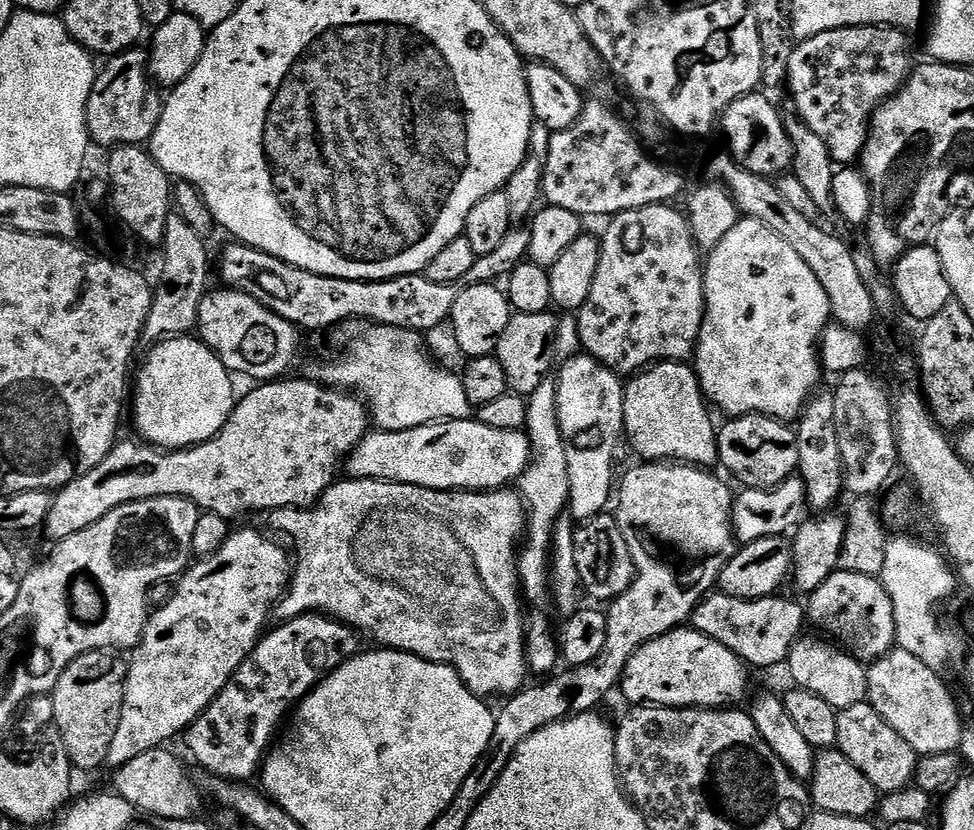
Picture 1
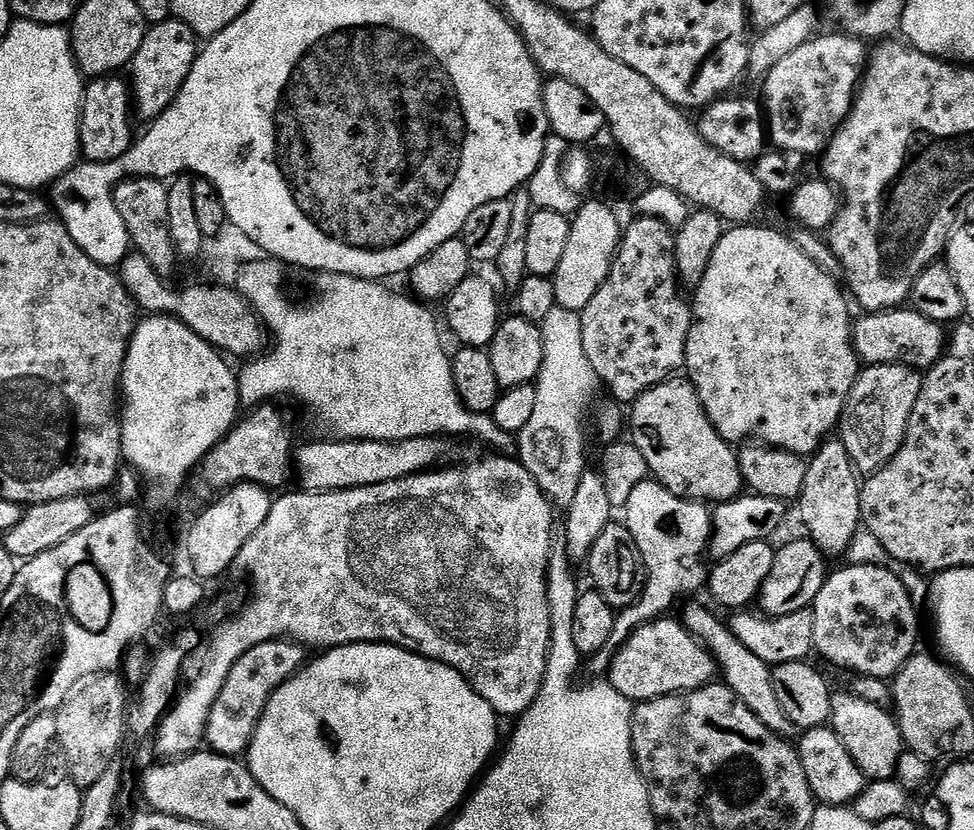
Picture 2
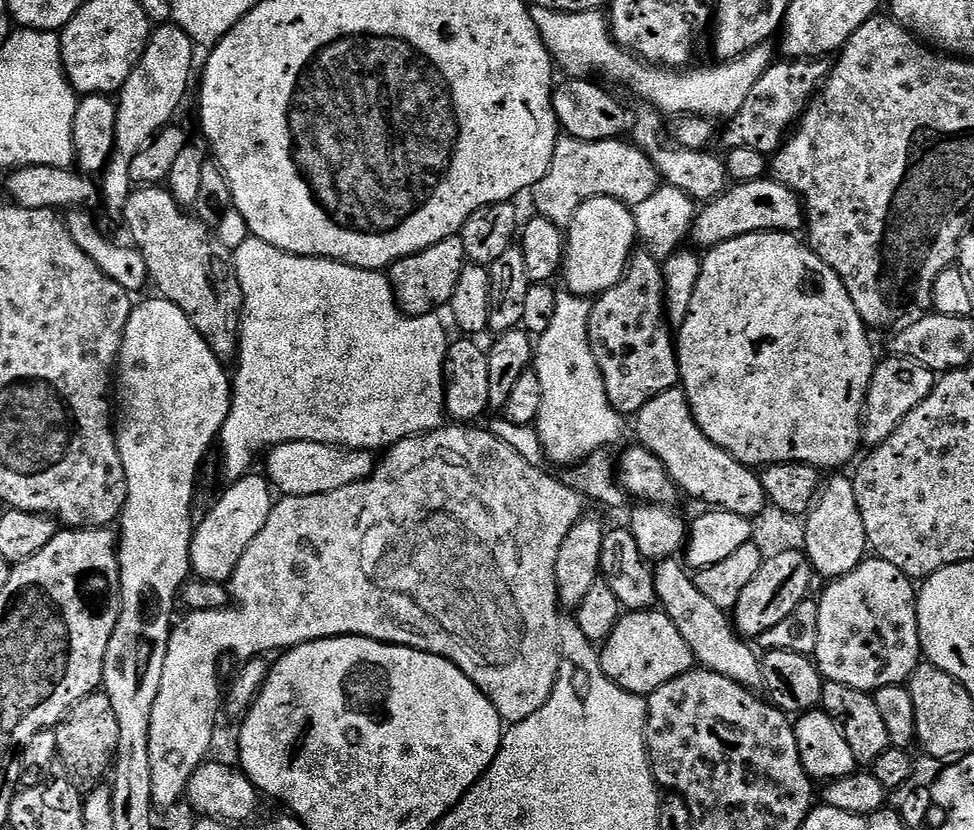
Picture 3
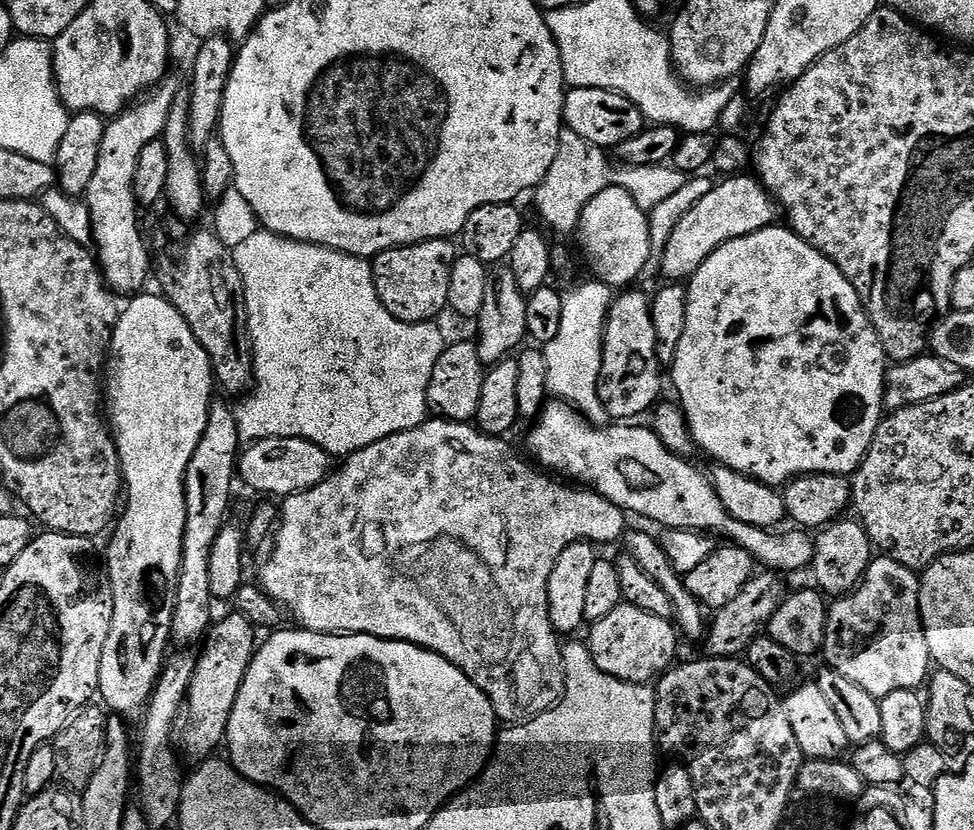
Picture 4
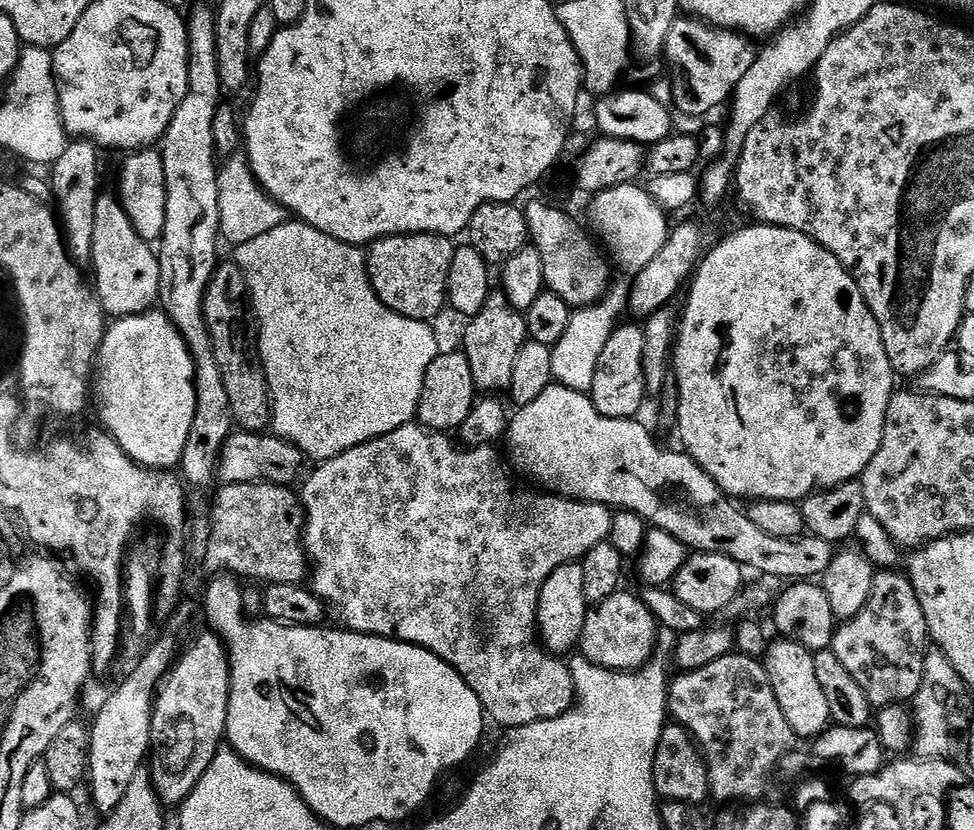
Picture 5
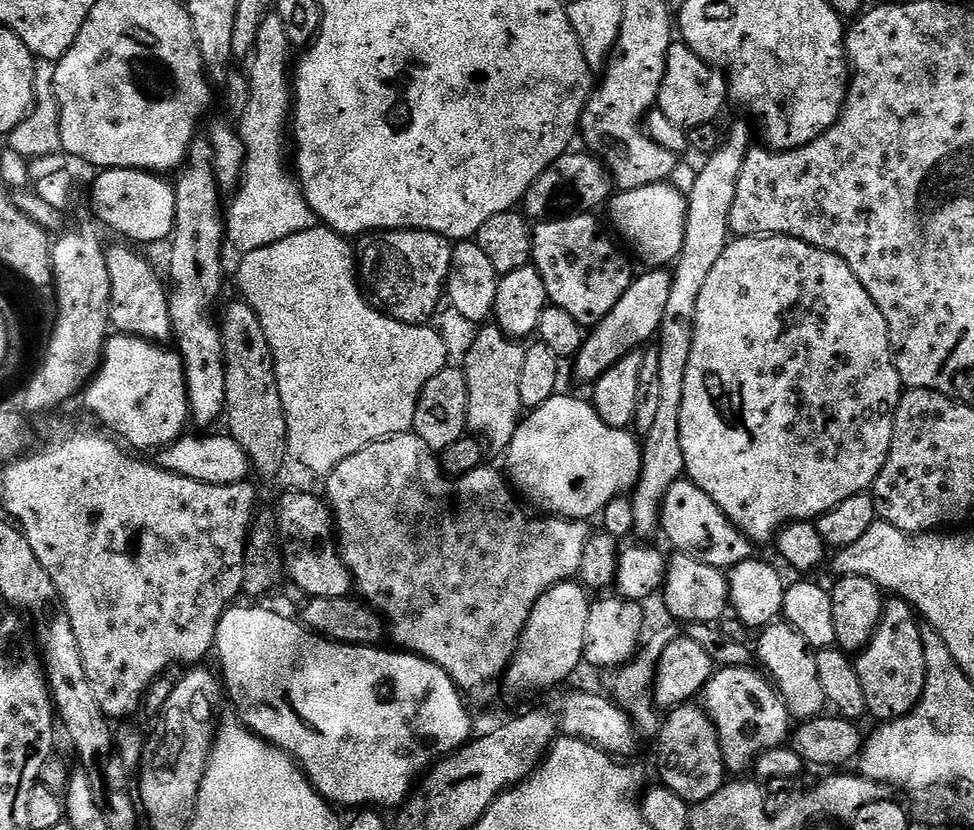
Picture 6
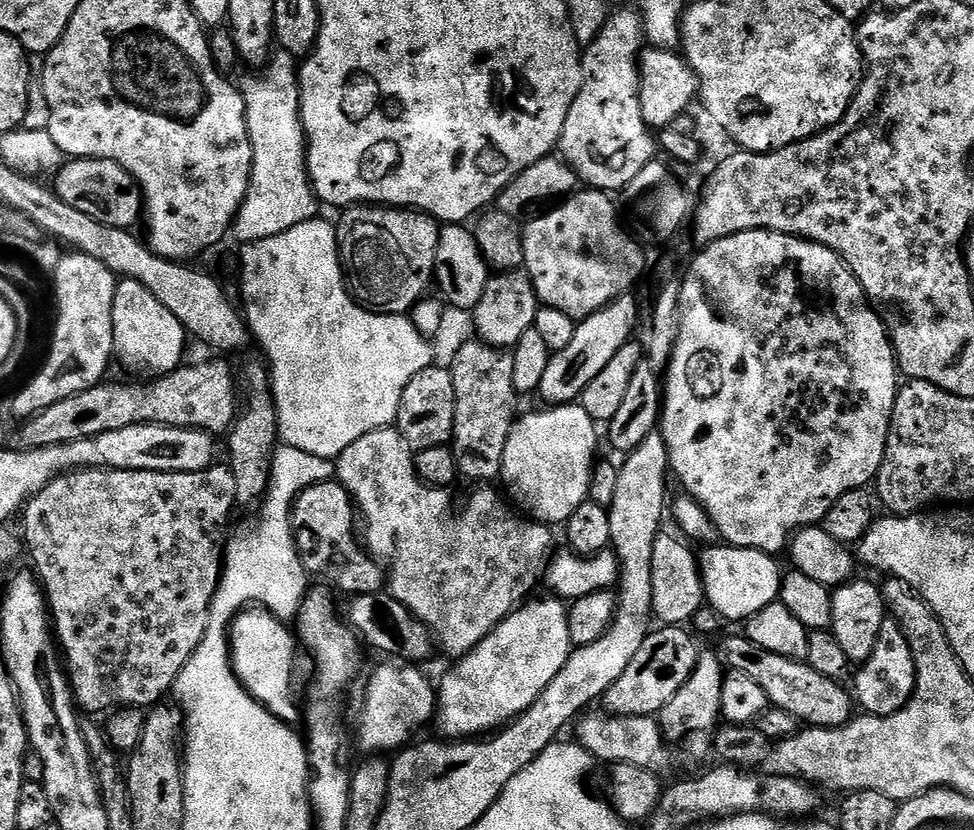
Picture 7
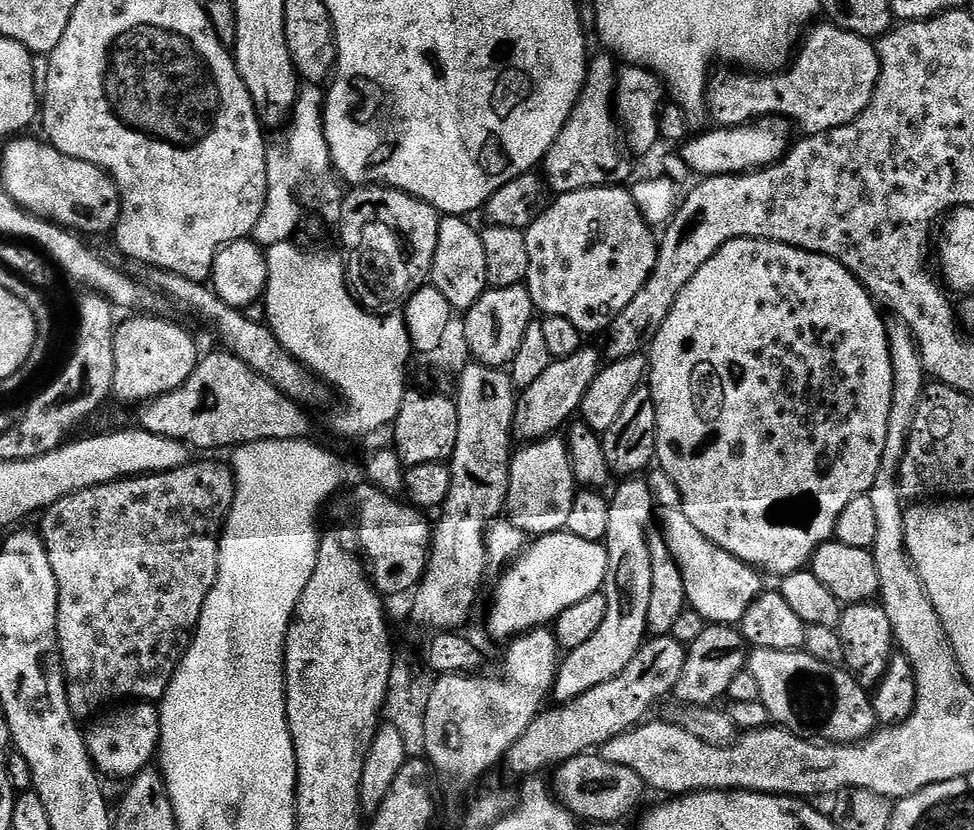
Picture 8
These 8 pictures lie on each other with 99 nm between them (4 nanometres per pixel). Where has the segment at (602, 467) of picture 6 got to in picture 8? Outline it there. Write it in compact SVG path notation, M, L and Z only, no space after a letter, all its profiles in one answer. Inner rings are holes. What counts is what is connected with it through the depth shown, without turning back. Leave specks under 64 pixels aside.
M545 438L535 442L528 442L524 448L515 453L510 465L510 486L508 487L508 503L506 505L507 519L511 520L518 530L522 530L525 537L535 538L545 536L551 532L562 532L568 527L570 506L574 506L574 498L578 485L572 473L572 459L568 456L568 446L563 439Z

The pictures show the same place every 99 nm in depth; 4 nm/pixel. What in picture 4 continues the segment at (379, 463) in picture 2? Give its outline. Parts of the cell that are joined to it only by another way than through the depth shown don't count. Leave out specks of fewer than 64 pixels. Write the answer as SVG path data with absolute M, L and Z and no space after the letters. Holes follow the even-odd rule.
M266 438L249 443L241 451L238 476L248 488L268 496L287 498L318 486L333 471L334 460L322 446L298 438Z

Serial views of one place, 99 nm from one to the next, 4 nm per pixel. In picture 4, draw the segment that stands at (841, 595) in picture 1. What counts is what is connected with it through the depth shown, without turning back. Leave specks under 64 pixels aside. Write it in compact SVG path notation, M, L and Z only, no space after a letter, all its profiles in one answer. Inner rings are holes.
M886 554L877 555L866 570L859 588L831 601L823 656L823 663L827 667L862 686L862 690L866 690L866 694L875 700L882 701L896 690L919 689L929 679L934 664L926 642L924 620L920 617L920 576L913 569L894 562Z

